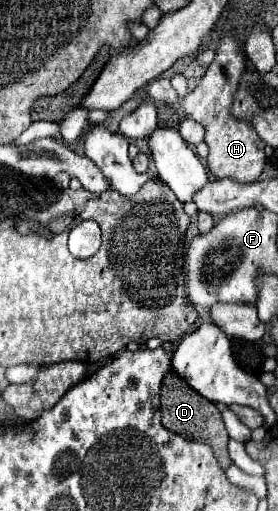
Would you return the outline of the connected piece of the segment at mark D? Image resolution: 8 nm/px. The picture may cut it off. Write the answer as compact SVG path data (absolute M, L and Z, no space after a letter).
M175 373L167 375L165 385L161 389L161 413L163 413L163 425L169 431L179 433L185 439L203 441L203 443L211 445L219 465L223 469L227 469L231 465L231 459L229 459L229 453L227 453L227 439L229 439L229 435L227 435L227 429L225 429L225 423L221 419L219 409L211 401L203 399L197 391L193 391L187 385L183 385L181 379Z

